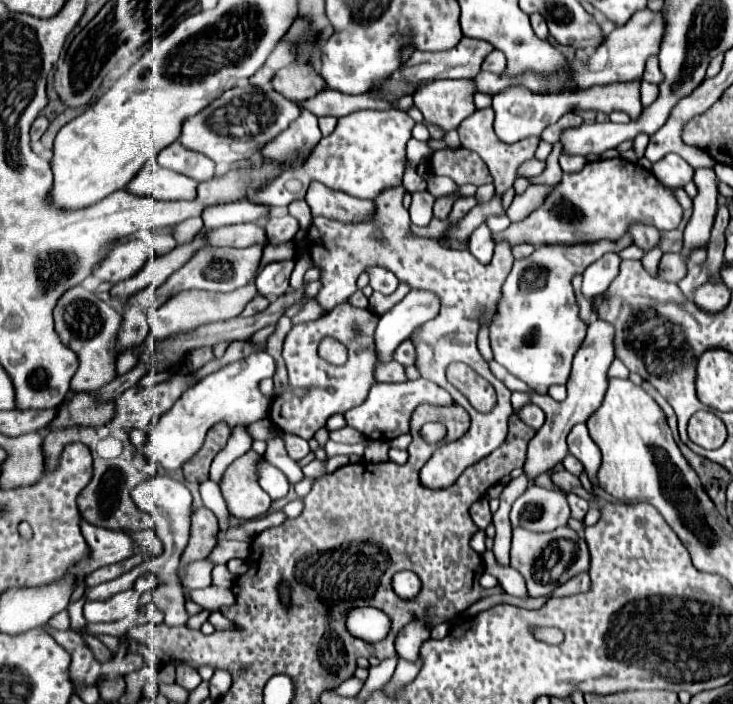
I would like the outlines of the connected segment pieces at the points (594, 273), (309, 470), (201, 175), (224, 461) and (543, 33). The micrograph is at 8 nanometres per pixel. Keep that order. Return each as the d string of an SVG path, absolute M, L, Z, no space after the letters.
M606 253L602 259L598 259L594 265L586 267L584 281L582 281L582 293L590 301L594 295L604 293L620 269L620 255Z
M312 461L310 465L306 465L306 467L302 467L302 471L304 471L304 475L306 477L310 477L310 479L318 479L318 477L322 477L322 475L328 475L328 469L326 469L326 461Z
M180 141L168 145L156 155L158 163L166 169L172 169L176 173L182 173L186 177L192 177L196 181L206 181L214 177L216 165L206 155L200 155L196 151L186 149Z
M238 425L238 429L232 429L232 435L228 439L228 445L214 457L210 467L210 479L214 483L222 481L222 473L230 467L232 461L242 457L252 447L252 437L248 433L246 425Z
M534 13L530 19L532 19L532 29L534 29L534 33L536 33L540 39L546 39L546 37L548 37L548 27L546 27L544 17L538 15L538 13Z

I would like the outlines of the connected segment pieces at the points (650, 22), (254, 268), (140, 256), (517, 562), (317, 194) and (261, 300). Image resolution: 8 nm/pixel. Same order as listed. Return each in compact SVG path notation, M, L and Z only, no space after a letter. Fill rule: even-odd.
M648 7L634 13L634 17L622 25L616 27L604 43L590 55L588 63L582 63L578 59L568 61L568 69L580 89L588 89L594 85L606 85L614 81L634 81L642 79L646 59L650 55L658 55L658 45L662 41L662 33L666 31L666 21L662 21L662 11L650 11Z
M252 245L246 249L204 247L204 249L196 251L194 257L184 267L180 267L176 273L172 273L162 287L156 289L156 301L158 301L158 305L162 305L168 297L172 297L184 289L192 289L192 287L194 289L206 289L206 291L220 291L220 293L228 293L228 291L234 291L238 287L244 287L256 279L260 259L262 259L262 247L260 245ZM210 249L214 249L216 253L208 253Z
M126 239L110 249L108 257L94 269L94 277L120 283L138 273L148 259L148 247L140 239Z
M568 525L558 527L550 533L534 533L534 531L518 527L512 533L510 565L514 569L518 569L522 573L522 577L526 579L526 587L528 587L530 597L542 597L542 595L552 593L558 585L566 583L568 579L576 577L578 573L588 571L590 553L588 553L586 541Z
M322 183L310 185L306 203L312 209L312 217L326 217L340 223L364 223L364 221L370 221L376 213L374 201L350 197Z
M254 297L248 305L246 305L246 309L244 309L244 313L242 313L242 317L250 317L250 315L256 315L256 313L260 313L262 309L266 309L266 305L270 305L270 301L266 299L266 297Z

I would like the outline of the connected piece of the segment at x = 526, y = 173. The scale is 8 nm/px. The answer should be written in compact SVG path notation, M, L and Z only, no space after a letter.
M530 159L530 161L526 161L526 163L522 163L518 167L518 177L536 177L536 175L540 175L544 171L544 167L546 167L544 161Z

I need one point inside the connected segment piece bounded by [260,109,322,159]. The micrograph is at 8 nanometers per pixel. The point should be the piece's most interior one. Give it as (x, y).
(303, 134)

